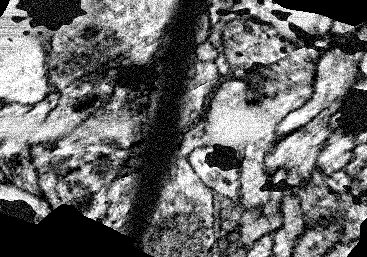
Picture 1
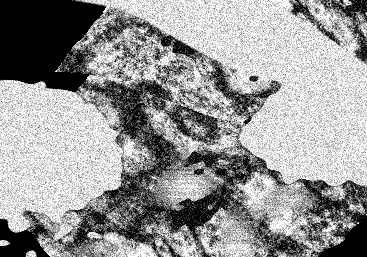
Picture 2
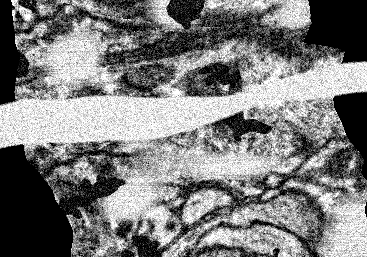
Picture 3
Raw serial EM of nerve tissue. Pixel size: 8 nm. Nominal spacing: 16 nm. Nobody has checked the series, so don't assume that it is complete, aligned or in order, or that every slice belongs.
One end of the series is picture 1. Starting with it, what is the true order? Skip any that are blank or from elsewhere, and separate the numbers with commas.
1, 2, 3

